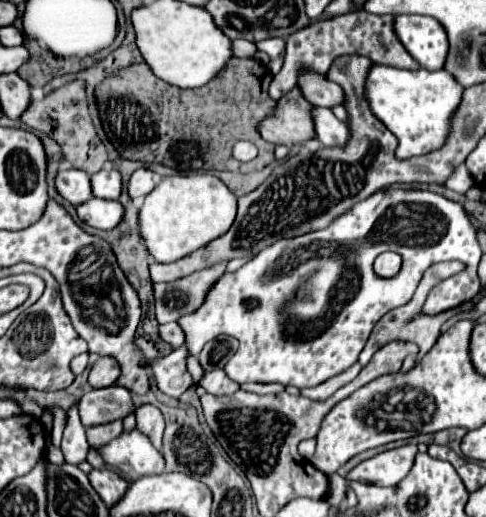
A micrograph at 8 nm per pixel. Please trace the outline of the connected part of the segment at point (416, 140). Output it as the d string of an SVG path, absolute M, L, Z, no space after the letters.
M372 65L364 83L364 97L368 97L372 113L400 141L396 149L398 159L424 155L444 145L450 127L450 115L460 105L462 91L464 87L460 87L450 73L428 69L406 71L388 65Z

